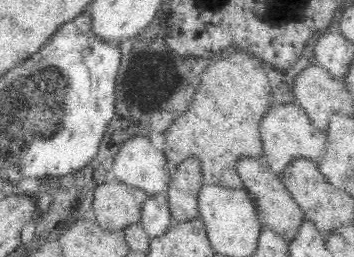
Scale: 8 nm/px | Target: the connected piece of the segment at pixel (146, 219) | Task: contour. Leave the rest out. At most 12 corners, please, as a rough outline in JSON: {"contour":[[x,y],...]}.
{"contour":[[165,192],[148,194],[140,224],[149,237],[173,222]]}

